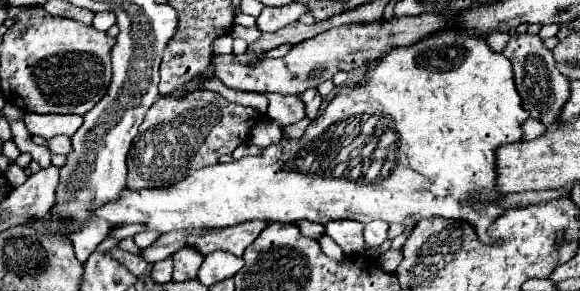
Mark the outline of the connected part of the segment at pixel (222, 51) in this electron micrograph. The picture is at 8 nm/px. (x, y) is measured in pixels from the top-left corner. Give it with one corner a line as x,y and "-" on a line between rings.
226,35
226,37
220,37
218,41
214,41
214,53
216,55
228,55
228,53
232,53
232,37

